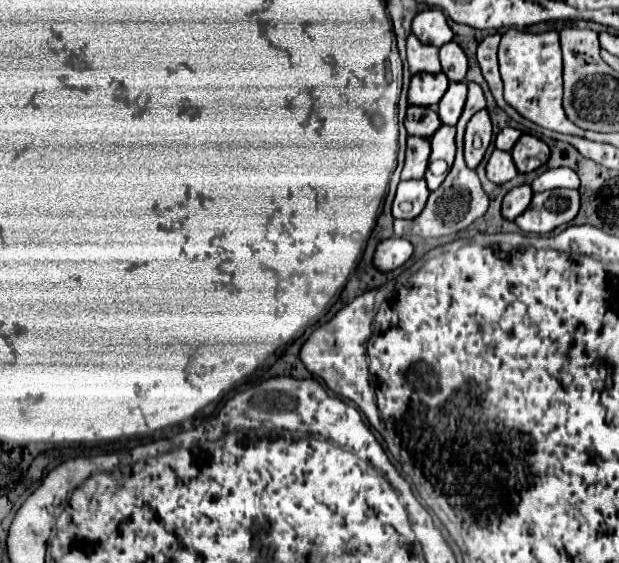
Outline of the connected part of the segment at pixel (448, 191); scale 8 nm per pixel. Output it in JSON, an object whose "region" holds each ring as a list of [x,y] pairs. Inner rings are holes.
{"region":[[[460,126],[460,130],[456,130],[456,160],[452,164],[452,170],[448,172],[444,184],[440,186],[440,190],[430,192],[426,208],[414,220],[408,220],[408,222],[394,220],[394,236],[414,234],[414,236],[422,236],[422,238],[442,238],[442,236],[450,236],[450,234],[456,234],[456,232],[468,228],[474,220],[478,220],[480,216],[486,214],[490,198],[482,190],[476,172],[468,170],[468,166],[464,164],[464,156],[462,156],[464,130],[466,130],[466,126]]]}

